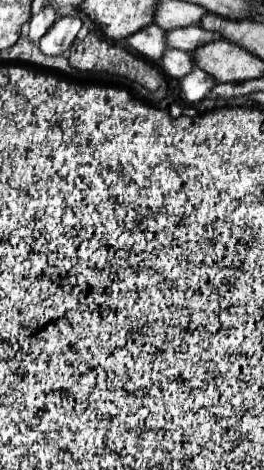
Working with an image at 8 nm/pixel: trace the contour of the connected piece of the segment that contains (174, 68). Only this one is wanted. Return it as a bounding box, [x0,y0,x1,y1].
[160,50,194,78]

